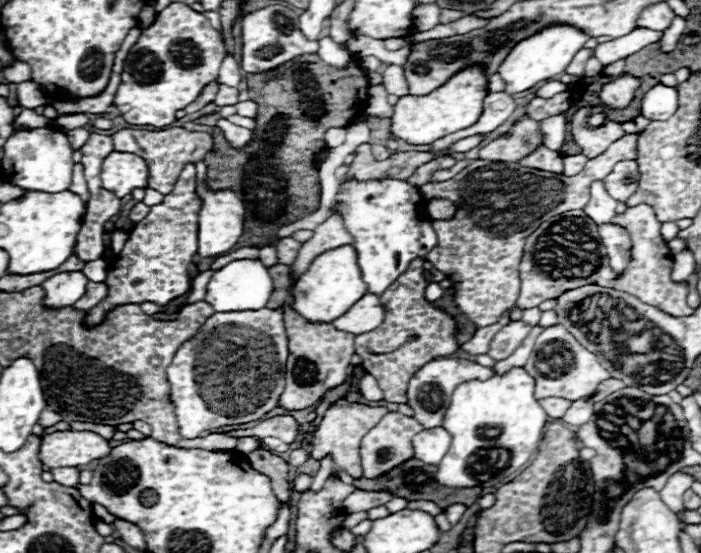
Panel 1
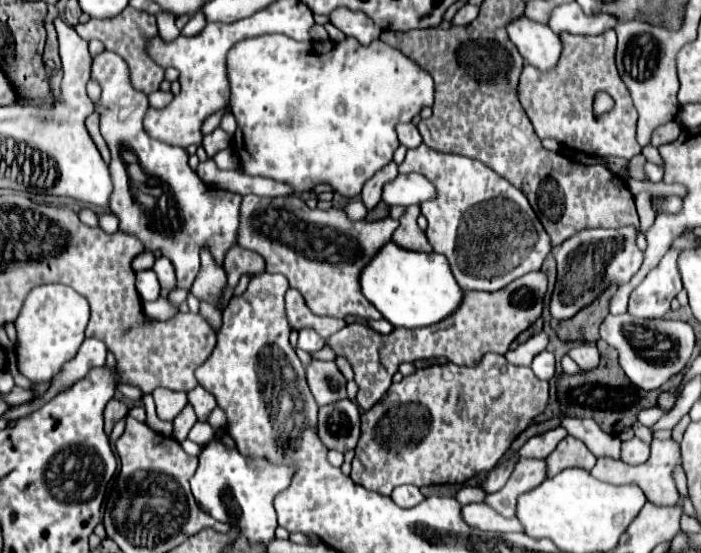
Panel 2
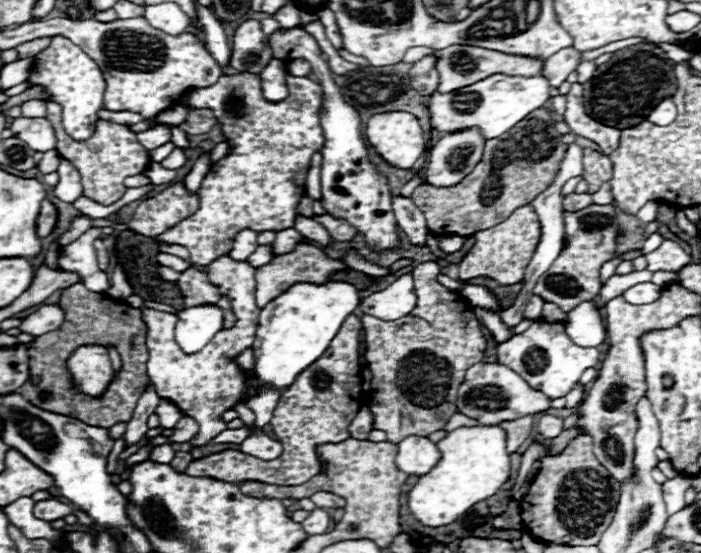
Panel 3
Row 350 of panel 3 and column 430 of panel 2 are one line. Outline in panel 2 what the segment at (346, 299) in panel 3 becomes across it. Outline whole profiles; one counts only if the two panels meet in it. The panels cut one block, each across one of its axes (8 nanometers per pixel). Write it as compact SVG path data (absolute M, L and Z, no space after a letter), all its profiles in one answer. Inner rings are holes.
M394 242L384 244L378 254L360 272L362 294L382 312L392 326L420 328L436 324L450 316L462 302L464 292L458 288L448 260L436 252L414 252Z

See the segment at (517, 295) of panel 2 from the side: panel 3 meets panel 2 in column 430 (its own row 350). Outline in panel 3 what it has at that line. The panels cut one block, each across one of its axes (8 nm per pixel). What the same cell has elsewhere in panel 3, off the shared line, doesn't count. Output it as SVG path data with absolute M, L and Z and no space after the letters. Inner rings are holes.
M352 314L352 318L348 318L348 322L344 322L344 326L340 328L340 334L336 334L336 338L330 342L328 350L312 366L308 366L288 388L280 390L280 400L272 418L272 428L284 450L280 458L268 462L248 456L240 450L224 450L208 454L200 460L192 460L186 472L192 476L214 476L236 484L244 480L258 480L278 486L302 484L316 476L320 472L320 464L314 454L314 446L324 442L336 444L350 438L348 424L360 410L360 394L354 392L360 388L360 330L362 320Z

